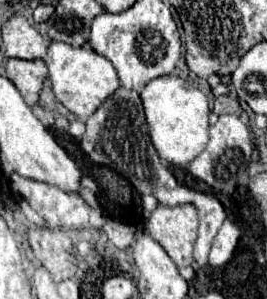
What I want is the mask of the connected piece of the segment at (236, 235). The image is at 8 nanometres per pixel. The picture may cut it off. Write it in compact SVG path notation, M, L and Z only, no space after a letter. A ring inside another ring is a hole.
M227 219L221 225L221 229L213 241L213 247L209 253L209 265L221 267L221 265L227 264L236 253L234 251L237 249L240 236L239 225L233 220Z

